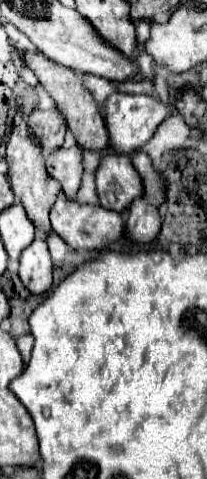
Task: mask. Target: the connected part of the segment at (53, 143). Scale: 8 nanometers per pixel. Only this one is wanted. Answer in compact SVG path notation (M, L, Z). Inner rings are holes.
M36 107L28 115L28 127L30 127L30 133L38 137L38 143L44 147L44 155L58 149L64 143L64 135L68 131L66 119L58 109L42 111Z

